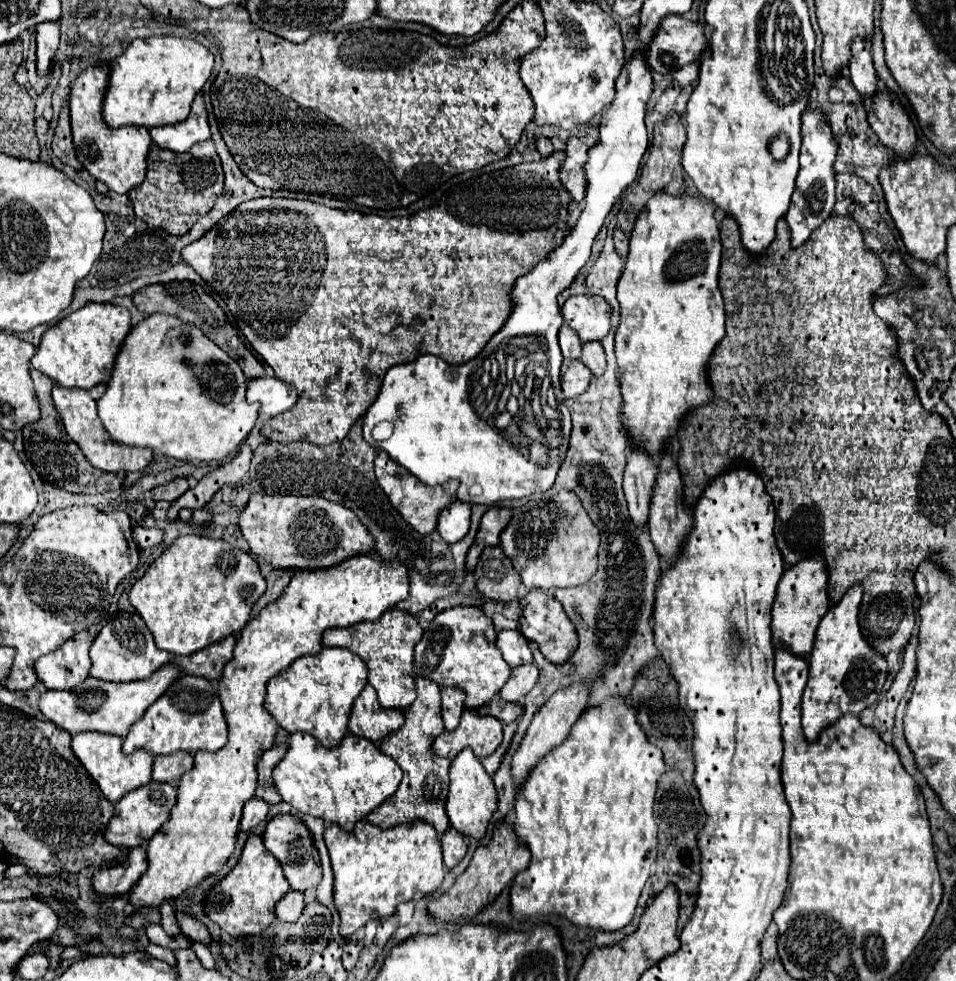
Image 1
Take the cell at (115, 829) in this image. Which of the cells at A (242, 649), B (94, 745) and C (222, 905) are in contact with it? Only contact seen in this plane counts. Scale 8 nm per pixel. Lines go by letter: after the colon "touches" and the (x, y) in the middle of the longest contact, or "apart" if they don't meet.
A: touches (169, 816)
B: touches (132, 790)
C: apart

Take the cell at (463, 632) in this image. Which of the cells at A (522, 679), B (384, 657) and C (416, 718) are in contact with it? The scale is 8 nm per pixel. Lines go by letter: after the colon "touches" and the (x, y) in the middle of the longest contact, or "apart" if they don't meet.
A: touches (505, 682)
B: touches (413, 654)
C: touches (429, 679)

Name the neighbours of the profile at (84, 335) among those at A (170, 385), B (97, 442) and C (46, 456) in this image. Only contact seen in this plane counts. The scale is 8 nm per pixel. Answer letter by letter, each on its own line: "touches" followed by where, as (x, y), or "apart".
A: touches (118, 352)
B: touches (79, 388)
C: touches (43, 374)

